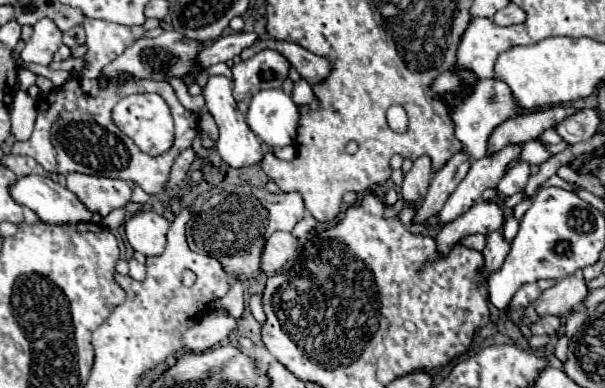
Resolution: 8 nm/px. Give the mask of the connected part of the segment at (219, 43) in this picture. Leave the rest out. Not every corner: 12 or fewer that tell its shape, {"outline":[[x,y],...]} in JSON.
{"outline":[[256,32],[218,38],[198,54],[204,68],[240,56],[260,42]]}

